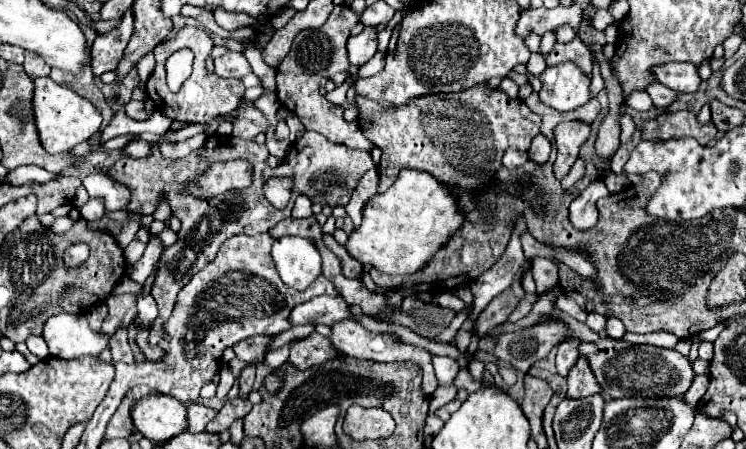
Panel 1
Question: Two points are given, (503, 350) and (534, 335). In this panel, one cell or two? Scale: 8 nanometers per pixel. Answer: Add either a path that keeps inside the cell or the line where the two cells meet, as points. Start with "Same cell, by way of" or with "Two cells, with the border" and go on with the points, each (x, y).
Same cell, by way of (515, 338)

